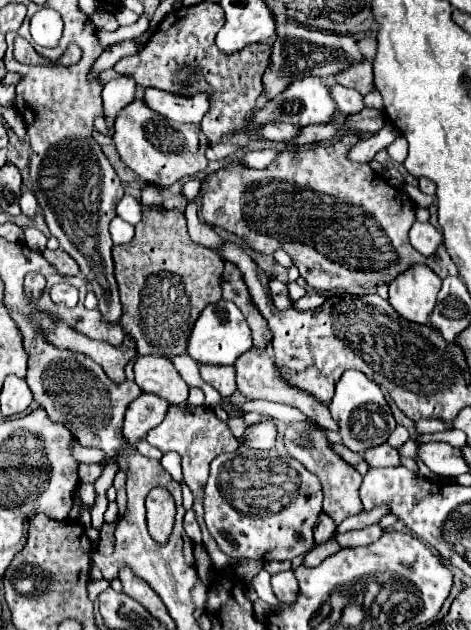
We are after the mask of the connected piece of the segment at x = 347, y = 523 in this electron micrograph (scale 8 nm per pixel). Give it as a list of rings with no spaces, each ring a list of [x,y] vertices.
[[[385,504],[381,508],[373,508],[369,512],[361,512],[357,516],[349,516],[347,520],[343,520],[339,526],[337,526],[337,532],[349,532],[349,530],[361,530],[365,526],[371,526],[371,524],[377,524],[383,516],[389,514],[389,508],[385,508]]]

